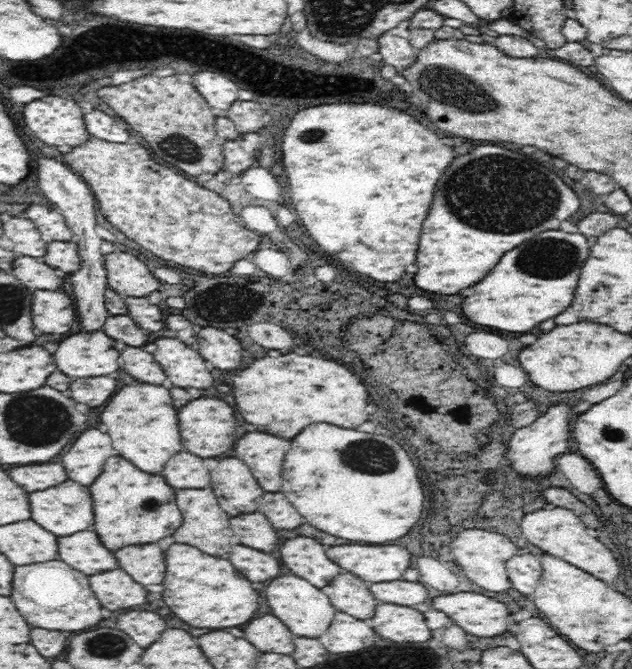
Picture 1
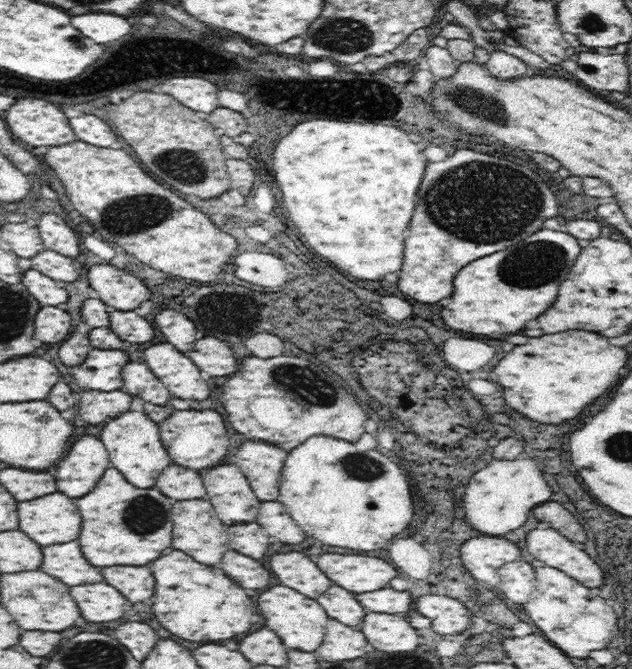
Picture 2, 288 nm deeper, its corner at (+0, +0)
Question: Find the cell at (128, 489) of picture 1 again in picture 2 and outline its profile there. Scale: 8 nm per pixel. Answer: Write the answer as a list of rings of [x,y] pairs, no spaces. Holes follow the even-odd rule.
[[[116,468],[106,470],[98,486],[76,504],[82,514],[78,542],[92,566],[148,566],[172,550],[174,522],[170,516],[176,502],[156,488],[136,488]]]

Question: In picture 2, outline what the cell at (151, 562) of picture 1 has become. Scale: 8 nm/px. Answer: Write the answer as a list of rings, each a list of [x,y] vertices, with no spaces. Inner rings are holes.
[[[108,566],[100,568],[100,574],[128,600],[146,600],[156,592],[156,578],[148,566]]]

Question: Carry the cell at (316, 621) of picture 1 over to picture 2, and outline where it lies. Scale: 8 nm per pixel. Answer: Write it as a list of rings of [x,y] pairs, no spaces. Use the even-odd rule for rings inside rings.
[[[274,586],[258,596],[258,608],[266,618],[266,626],[280,636],[280,640],[288,650],[316,652],[322,646],[324,634],[326,634],[324,628],[330,616],[326,614],[326,610],[318,600],[312,600],[288,586]]]

